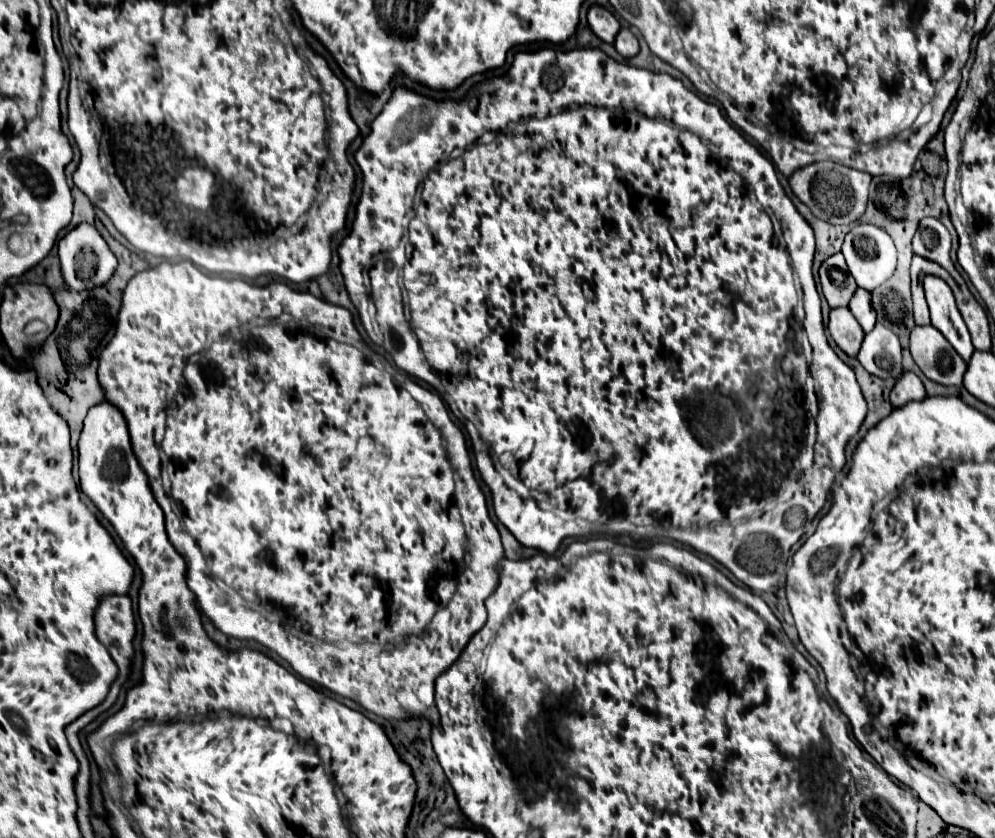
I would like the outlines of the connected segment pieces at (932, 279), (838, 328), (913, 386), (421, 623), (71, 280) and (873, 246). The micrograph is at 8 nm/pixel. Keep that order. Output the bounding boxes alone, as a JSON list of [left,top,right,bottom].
[[923,276,975,362],[829,308,865,356],[891,372,925,406],[99,260,503,722],[59,222,117,290],[843,224,897,290]]

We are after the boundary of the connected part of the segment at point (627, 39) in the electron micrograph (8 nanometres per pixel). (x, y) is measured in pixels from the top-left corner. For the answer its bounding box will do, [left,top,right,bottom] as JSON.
[615,28,639,58]

